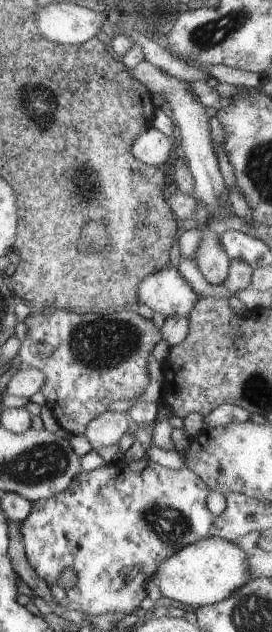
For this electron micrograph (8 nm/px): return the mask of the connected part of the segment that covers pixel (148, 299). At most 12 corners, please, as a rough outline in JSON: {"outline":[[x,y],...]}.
{"outline":[[165,265],[137,285],[138,303],[190,316],[199,295]]}

